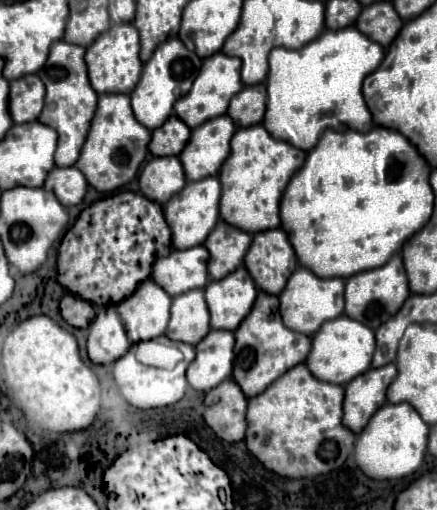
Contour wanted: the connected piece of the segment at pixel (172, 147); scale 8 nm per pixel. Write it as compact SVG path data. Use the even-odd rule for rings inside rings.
M170 115L162 127L152 131L150 151L152 155L180 155L188 139L190 127L176 115Z

